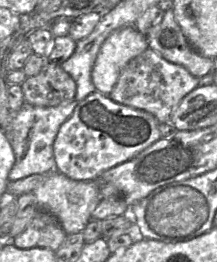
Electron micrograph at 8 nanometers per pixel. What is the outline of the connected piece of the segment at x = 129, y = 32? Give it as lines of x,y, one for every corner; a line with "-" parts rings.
135,26
113,32
102,44
92,68
91,79
95,90
108,96
122,69
147,48
147,38

